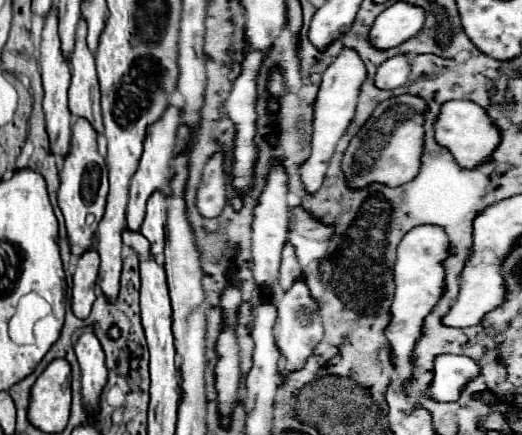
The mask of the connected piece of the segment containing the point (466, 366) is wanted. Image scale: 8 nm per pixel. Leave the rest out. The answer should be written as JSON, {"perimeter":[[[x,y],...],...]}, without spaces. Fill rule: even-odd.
{"perimeter":[[[438,355],[434,363],[434,373],[436,373],[436,379],[428,391],[430,397],[436,401],[458,401],[468,381],[480,375],[480,365],[472,357],[466,357],[466,355]]]}

